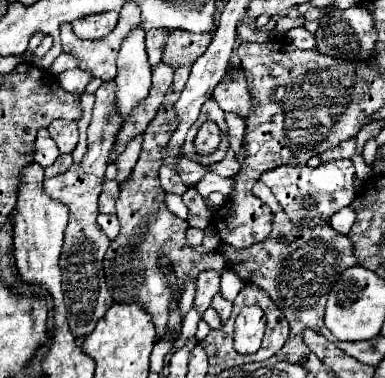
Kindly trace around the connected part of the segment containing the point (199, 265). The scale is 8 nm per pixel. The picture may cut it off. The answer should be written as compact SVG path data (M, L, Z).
M164 108L156 114L156 118L148 124L144 132L144 144L140 158L132 170L128 182L120 184L120 198L116 200L116 216L120 220L120 234L112 240L106 256L104 256L104 272L108 292L116 302L140 302L146 312L152 314L156 324L156 334L162 336L168 322L168 304L170 304L170 288L166 284L166 276L160 274L156 258L164 252L170 258L170 264L178 276L178 288L184 286L184 276L198 276L198 272L206 268L214 268L222 272L226 266L224 256L216 252L216 256L200 254L186 244L186 228L188 222L172 216L164 204L164 190L158 182L158 168L162 164L164 148L170 140L170 132L176 128L176 114L172 108Z

